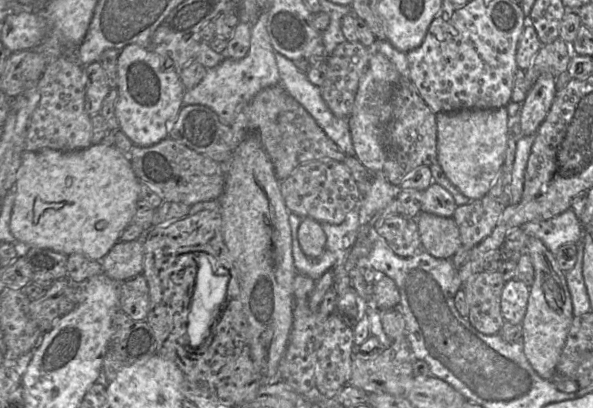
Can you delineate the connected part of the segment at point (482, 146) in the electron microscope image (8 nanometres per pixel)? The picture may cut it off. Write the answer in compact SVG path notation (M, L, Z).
M506 107L436 113L437 161L452 185L471 200L487 195L504 163L508 119Z

